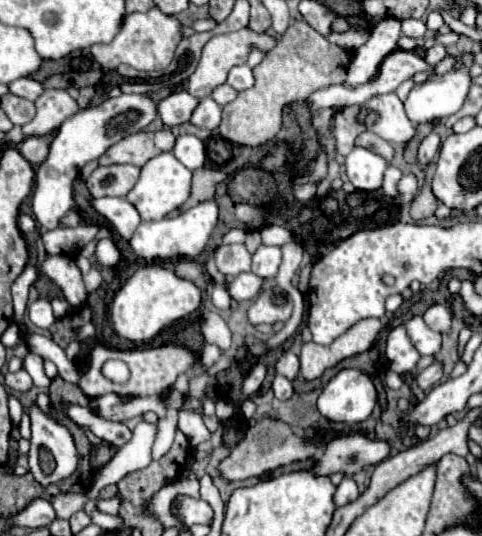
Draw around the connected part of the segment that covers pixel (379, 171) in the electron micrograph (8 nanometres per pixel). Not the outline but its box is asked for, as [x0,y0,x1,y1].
[345,146,387,190]

